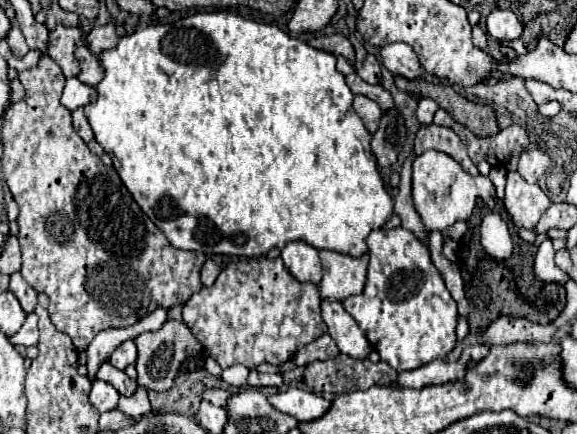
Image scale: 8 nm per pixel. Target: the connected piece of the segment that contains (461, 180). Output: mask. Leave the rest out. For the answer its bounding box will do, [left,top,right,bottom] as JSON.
[412,151,497,231]

